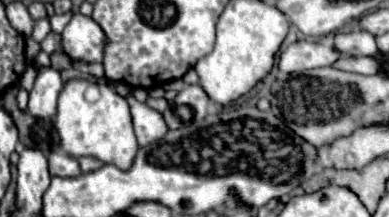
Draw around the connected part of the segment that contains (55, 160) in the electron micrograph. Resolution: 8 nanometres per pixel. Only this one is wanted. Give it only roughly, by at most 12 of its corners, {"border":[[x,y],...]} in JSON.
{"border":[[64,151],[48,157],[52,177],[82,175],[78,161]]}

